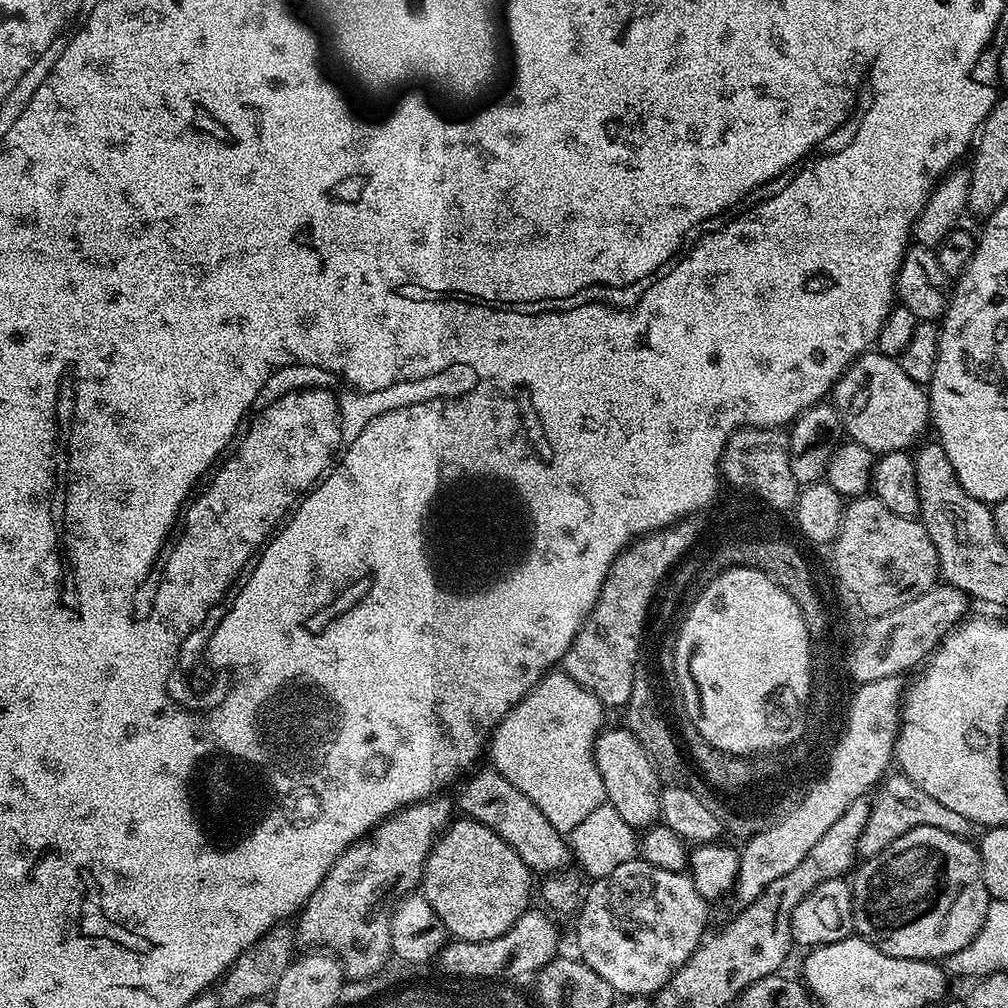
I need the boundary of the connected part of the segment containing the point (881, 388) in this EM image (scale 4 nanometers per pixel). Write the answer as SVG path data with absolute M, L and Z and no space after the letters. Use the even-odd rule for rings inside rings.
M875 350L863 352L840 375L838 382L832 387L830 400L838 410L840 424L844 427L847 439L851 443L866 446L866 450L874 454L911 449L925 439L924 431L929 431L930 428L927 391L921 385L910 382L910 378L906 378L897 357L887 356Z

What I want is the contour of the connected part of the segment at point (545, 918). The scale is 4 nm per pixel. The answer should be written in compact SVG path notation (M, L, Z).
M539 911L523 912L518 918L518 922L514 922L514 926L510 926L510 930L506 930L506 934L498 934L498 938L490 938L482 942L453 939L445 944L438 957L440 968L444 971L441 973L452 978L463 978L465 981L492 982L497 978L510 978L506 976L529 975L528 977L531 977L539 972L551 960L556 959L558 955L556 947L560 944L560 932L556 929L555 922L552 921L555 919L547 911Z

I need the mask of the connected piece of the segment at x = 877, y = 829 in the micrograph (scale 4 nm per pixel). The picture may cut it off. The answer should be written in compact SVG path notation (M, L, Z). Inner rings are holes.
M903 774L885 775L882 783L875 789L874 797L868 809L868 821L860 835L860 847L858 849L861 857L877 856L890 846L890 842L898 842L902 834L906 834L912 828L918 826L938 826L938 830L946 830L955 836L967 837L969 835L970 822L962 818L962 814L942 806L938 798L930 798L926 790L922 790L914 782L910 782Z

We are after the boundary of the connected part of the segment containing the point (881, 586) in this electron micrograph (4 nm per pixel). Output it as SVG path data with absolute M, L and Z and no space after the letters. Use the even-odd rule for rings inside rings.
M874 494L857 496L845 503L844 517L830 551L830 564L840 569L840 576L857 599L855 607L867 616L898 610L938 584L938 554L924 525L919 519L886 510Z

